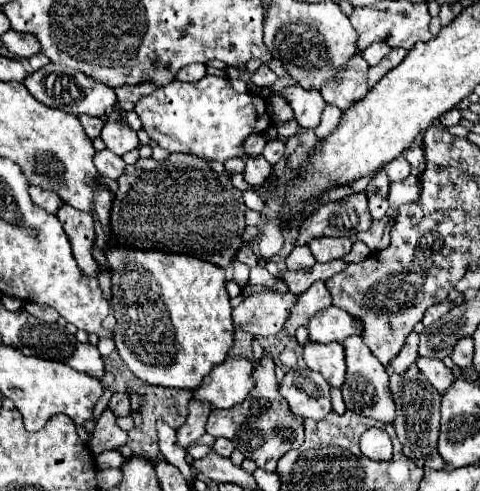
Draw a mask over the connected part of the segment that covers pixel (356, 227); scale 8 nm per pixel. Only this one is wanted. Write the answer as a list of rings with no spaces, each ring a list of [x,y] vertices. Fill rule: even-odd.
[[[363,192],[351,194],[339,202],[327,202],[317,208],[299,226],[297,244],[307,244],[321,236],[349,236],[365,232],[371,226],[371,214],[367,208],[367,196]]]

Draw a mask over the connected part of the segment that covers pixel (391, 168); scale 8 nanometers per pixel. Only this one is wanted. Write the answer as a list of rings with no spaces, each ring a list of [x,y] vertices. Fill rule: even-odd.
[[[397,156],[389,164],[385,164],[385,172],[387,172],[391,182],[401,182],[401,180],[405,180],[409,176],[411,166],[409,166],[409,162],[403,156]]]

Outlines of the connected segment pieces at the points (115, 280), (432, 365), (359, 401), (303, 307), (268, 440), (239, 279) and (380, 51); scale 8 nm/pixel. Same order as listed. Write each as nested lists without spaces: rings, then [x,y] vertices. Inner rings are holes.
[[[107,246],[105,258],[111,268],[111,308],[117,320],[113,340],[121,360],[135,376],[149,384],[197,390],[203,378],[213,366],[225,360],[233,346],[235,332],[223,270],[193,256],[159,250],[129,250],[129,246]]]
[[[417,358],[417,366],[419,366],[419,370],[427,376],[427,380],[435,386],[435,390],[441,396],[453,384],[453,372],[441,360],[435,360],[435,358]]]
[[[349,336],[345,342],[345,358],[347,358],[347,378],[341,386],[343,400],[347,410],[353,410],[357,414],[365,414],[367,418],[393,424],[395,422],[395,402],[389,390],[389,374],[387,368],[377,362],[377,358],[371,354],[371,350],[363,344],[361,336]]]
[[[315,282],[307,292],[303,292],[293,308],[291,318],[287,320],[285,326],[291,326],[291,332],[297,330],[297,326],[307,324],[309,318],[313,318],[313,314],[317,314],[319,310],[327,308],[331,304],[331,294],[325,288],[323,282]]]
[[[269,354],[257,364],[253,378],[257,380],[257,386],[249,392],[245,402],[229,408],[229,410],[213,410],[207,420],[207,434],[213,438],[227,438],[235,444],[239,444],[239,450],[245,458],[253,460],[257,468],[263,468],[265,472],[275,472],[277,462],[283,454],[289,450],[301,446],[303,442],[303,418],[295,416],[289,410],[289,404],[285,398],[281,398],[279,382],[275,378],[275,364]]]
[[[233,262],[233,268],[235,268],[235,274],[233,274],[233,280],[243,288],[245,284],[247,284],[247,280],[249,280],[249,268],[245,266],[245,264],[241,264],[241,262]]]
[[[375,42],[375,44],[367,46],[367,48],[361,52],[361,56],[367,60],[369,66],[377,66],[377,64],[381,62],[381,58],[387,56],[389,52],[391,52],[391,46],[387,46],[385,42]]]

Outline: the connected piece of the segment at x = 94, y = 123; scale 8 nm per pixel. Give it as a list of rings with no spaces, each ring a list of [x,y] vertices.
[[[83,114],[83,116],[79,116],[79,122],[81,122],[81,126],[89,138],[97,138],[101,134],[101,128],[103,128],[101,118],[93,118],[93,116]]]

